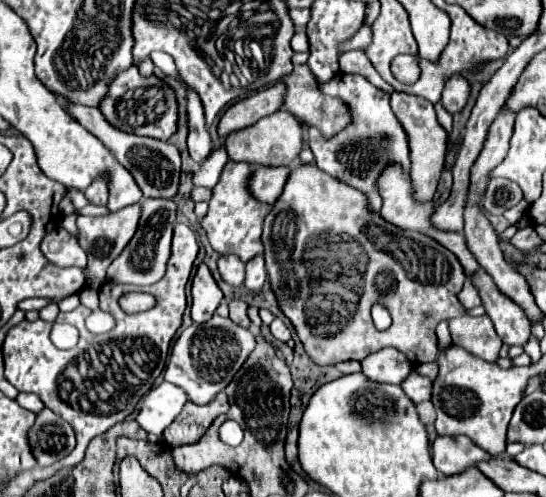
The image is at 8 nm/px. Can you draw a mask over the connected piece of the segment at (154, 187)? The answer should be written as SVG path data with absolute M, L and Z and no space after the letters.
M67 106L67 112L83 128L87 128L95 138L99 138L103 142L103 146L115 156L115 160L133 174L133 178L135 178L137 186L141 188L143 196L147 196L147 198L173 198L177 194L179 172L181 172L181 156L179 156L179 150L173 144L161 142L161 140L155 140L155 138L145 138L145 136L121 132L105 120L105 116L101 114L99 108Z

